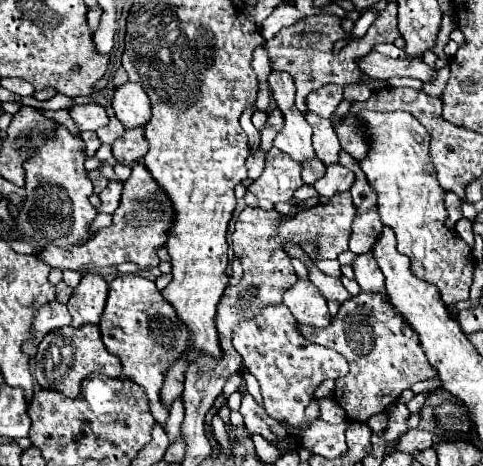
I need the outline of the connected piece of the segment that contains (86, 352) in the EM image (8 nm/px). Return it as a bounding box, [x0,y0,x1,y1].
[35,324,121,398]

